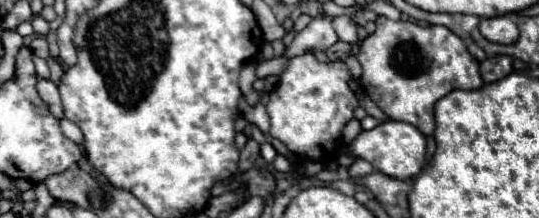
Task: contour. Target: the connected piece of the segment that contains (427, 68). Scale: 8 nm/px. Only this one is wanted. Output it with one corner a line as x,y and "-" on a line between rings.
379,16
375,32
363,40
357,60
363,68
361,86
367,96
387,118
413,124
425,136
435,130
433,106
439,98
455,88
475,90
483,86
479,62
469,54
465,42
445,26
419,26

